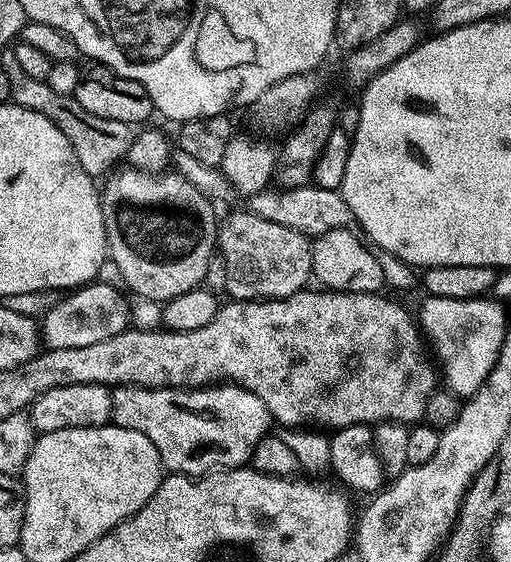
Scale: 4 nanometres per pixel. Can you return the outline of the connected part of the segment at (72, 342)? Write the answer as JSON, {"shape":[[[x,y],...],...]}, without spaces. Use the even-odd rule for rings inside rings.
{"shape":[[[102,280],[87,283],[60,297],[41,319],[41,336],[52,350],[85,348],[97,340],[109,340],[132,325],[132,303],[118,285]]]}

